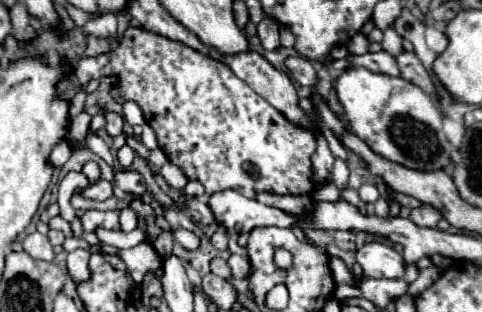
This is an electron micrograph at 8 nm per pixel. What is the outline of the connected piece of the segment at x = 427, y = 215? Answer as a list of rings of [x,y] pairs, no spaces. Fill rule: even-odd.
[[[423,205],[423,211],[413,211],[411,221],[421,227],[435,227],[441,219],[441,213],[429,205]]]

